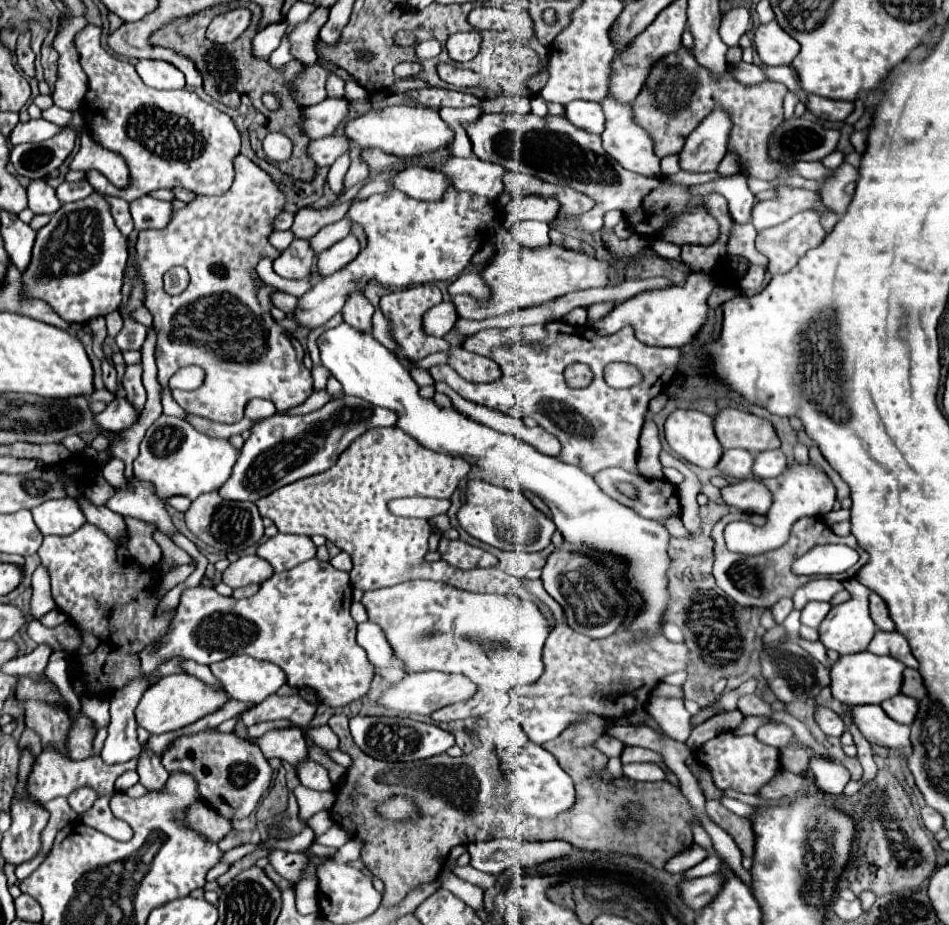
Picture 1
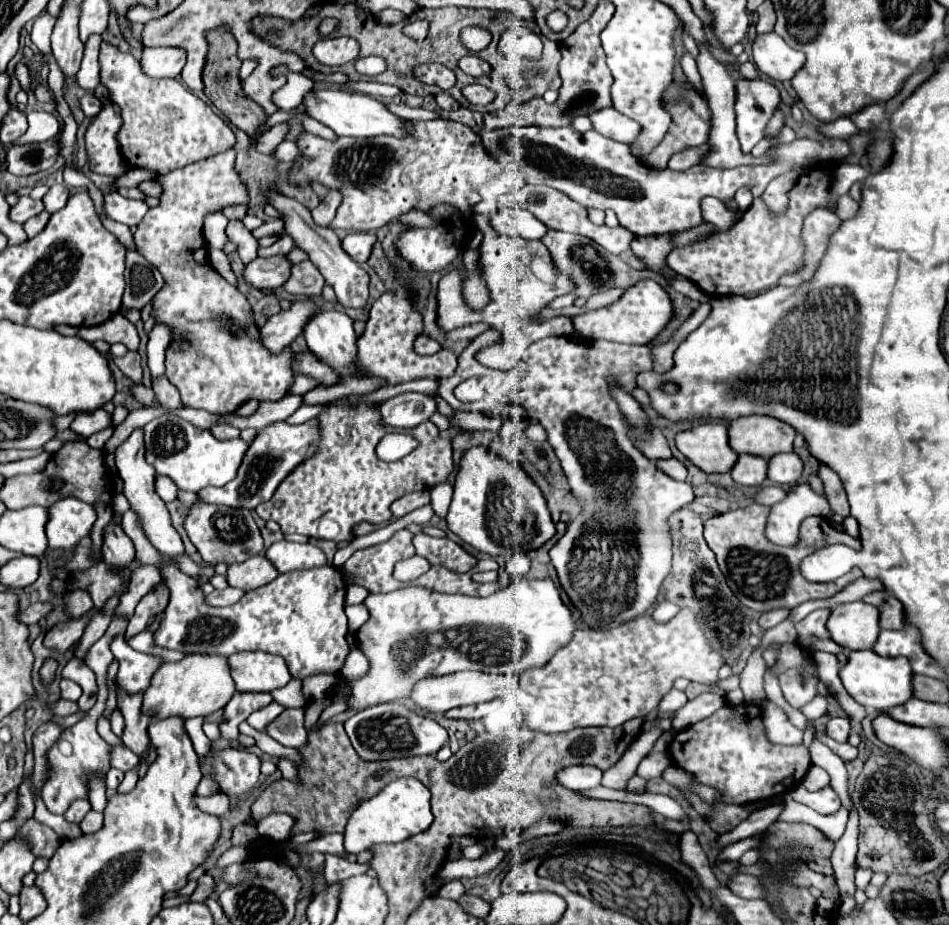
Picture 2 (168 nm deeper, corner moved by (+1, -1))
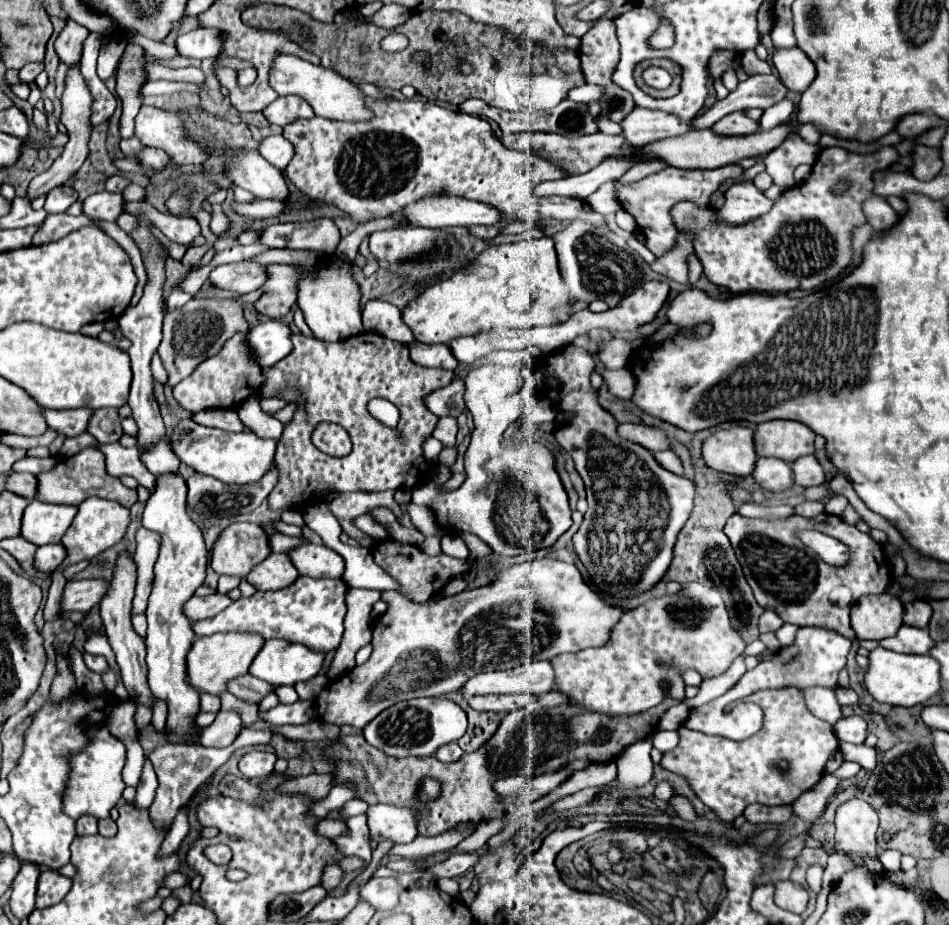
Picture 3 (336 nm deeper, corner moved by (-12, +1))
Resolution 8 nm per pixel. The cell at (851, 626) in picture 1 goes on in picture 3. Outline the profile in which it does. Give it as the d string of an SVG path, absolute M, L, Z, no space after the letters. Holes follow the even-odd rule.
M892 594L864 596L852 606L852 628L858 640L890 638L902 626L902 600Z

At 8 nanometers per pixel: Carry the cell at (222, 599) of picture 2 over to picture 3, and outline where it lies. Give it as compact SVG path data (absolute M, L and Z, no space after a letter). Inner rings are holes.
M212 594L212 596L192 596L184 604L184 614L196 622L202 618L212 618L224 608L228 608L234 600L228 594Z

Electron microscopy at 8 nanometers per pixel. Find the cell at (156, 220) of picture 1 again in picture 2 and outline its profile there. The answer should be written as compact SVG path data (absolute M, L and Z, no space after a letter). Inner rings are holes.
M117 192L105 194L105 204L103 204L103 216L127 226L137 226L141 218L147 214L149 206L143 200L129 200L123 198Z

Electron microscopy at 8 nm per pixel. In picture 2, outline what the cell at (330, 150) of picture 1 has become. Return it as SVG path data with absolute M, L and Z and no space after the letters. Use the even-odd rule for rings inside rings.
M283 140L283 142L275 148L273 158L275 158L275 160L279 160L279 162L285 162L285 164L291 164L295 158L299 158L299 150L297 150L295 142Z

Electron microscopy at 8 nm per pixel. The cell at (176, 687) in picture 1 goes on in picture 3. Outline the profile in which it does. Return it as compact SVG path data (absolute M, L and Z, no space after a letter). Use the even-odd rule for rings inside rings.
M216 634L206 638L196 638L188 656L186 656L186 672L188 672L188 684L196 692L206 692L212 696L222 696L228 688L228 682L244 676L248 672L250 662L262 648L264 638L252 636L252 634Z

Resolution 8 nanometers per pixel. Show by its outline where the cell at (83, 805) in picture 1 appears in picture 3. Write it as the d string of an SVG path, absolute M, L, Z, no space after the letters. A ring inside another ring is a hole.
M84 814L82 818L76 820L76 832L78 834L96 834L98 826L96 826L96 818L90 814Z

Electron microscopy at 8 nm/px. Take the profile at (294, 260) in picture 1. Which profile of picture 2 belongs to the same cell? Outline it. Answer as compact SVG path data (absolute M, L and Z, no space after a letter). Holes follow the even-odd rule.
M271 256L271 258L255 258L245 264L241 272L241 280L257 290L267 288L275 290L287 282L291 270L291 262L285 256Z

